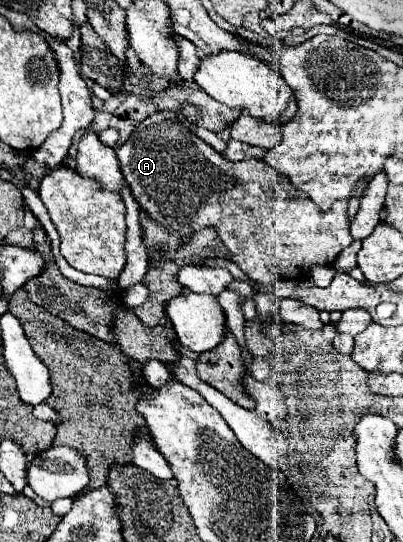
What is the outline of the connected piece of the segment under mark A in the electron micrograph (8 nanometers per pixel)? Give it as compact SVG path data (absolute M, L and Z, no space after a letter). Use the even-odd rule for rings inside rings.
M155 111L153 115L143 119L131 139L117 149L117 157L121 161L125 183L131 189L141 211L147 213L147 217L151 217L167 233L175 235L181 243L187 243L197 231L203 231L207 227L213 227L217 231L217 237L225 245L229 259L237 263L239 269L249 277L249 281L235 279L227 285L227 289L243 297L239 307L245 315L245 321L253 321L259 315L255 299L251 299L259 293L259 285L267 287L279 277L307 279L313 265L331 267L337 255L353 241L347 223L345 199L337 199L329 211L321 211L303 191L297 191L297 187L293 187L287 177L275 173L271 165L259 159L227 161L197 135L189 133L189 129L185 129L185 125L177 121L171 111Z

